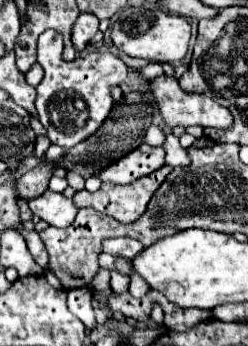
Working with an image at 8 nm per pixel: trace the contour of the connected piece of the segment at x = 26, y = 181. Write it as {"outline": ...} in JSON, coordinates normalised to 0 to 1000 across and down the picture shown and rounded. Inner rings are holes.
{"outline":[[[185,465],[185,471],[161,471],[153,483],[137,483],[129,494],[97,500],[73,523],[65,523],[65,546],[73,546],[73,564],[105,581],[129,581],[145,575],[153,564],[169,564],[185,546],[194,546],[194,523],[210,512],[210,477]]]}

